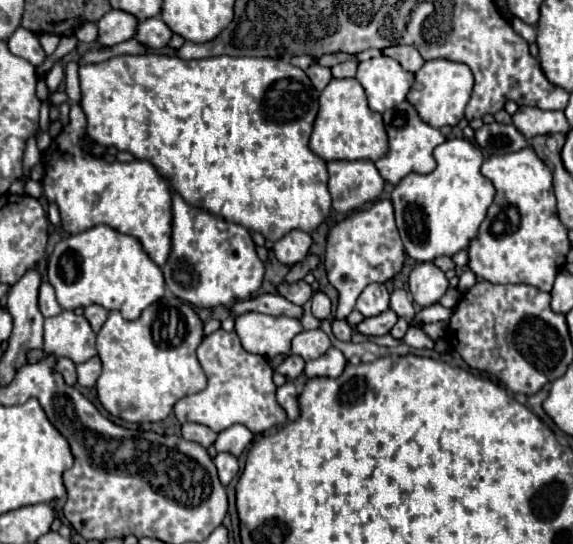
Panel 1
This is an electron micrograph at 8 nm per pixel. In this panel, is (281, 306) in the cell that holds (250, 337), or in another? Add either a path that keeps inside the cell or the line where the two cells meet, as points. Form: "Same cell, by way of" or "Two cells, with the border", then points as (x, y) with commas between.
Two cells, with the border (233, 317), (243, 315), (243, 313), (248, 313), (249, 311), (258, 311), (267, 315), (286, 315), (287, 317), (300, 319)

